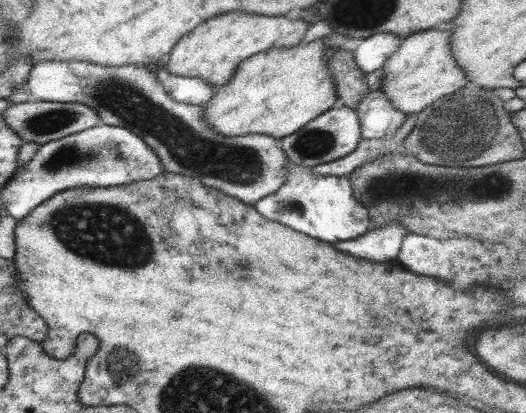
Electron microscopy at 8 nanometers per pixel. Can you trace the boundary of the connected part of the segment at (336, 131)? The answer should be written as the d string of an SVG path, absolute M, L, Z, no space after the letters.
M332 107L298 128L296 132L279 139L279 147L284 151L288 162L311 168L350 154L361 139L356 111L346 107Z

